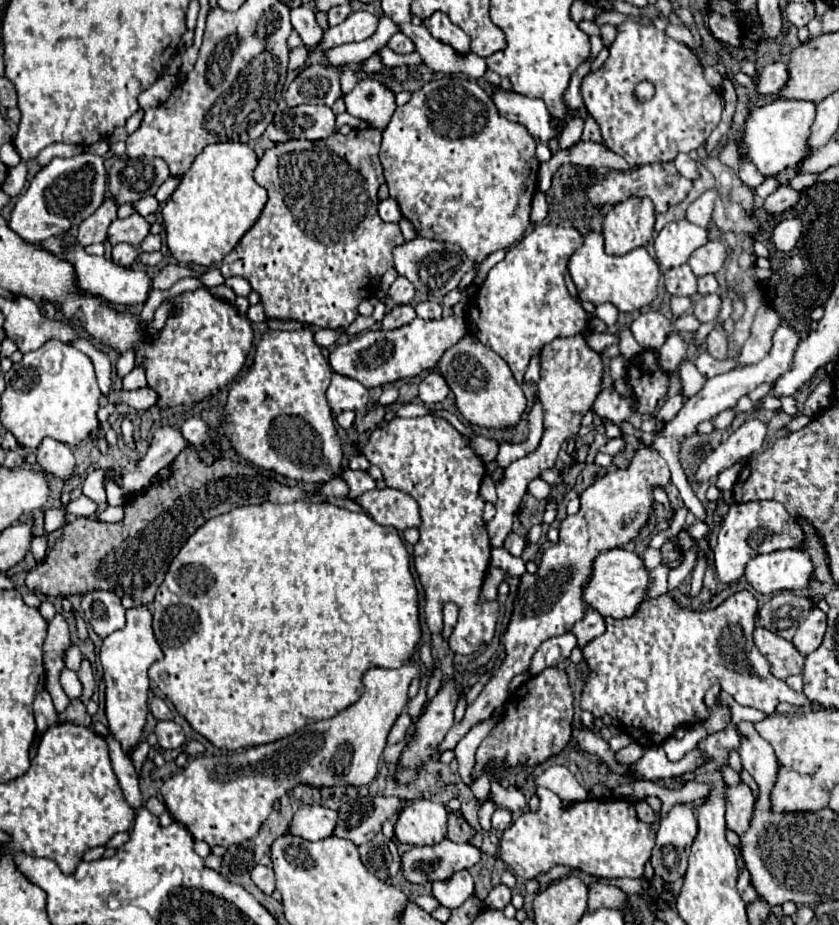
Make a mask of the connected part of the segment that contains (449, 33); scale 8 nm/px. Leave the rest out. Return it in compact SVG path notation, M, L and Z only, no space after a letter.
M434 13L430 19L424 19L426 29L432 33L434 39L450 45L460 57L468 55L470 49L470 35L466 35L458 25L454 25L444 13Z

